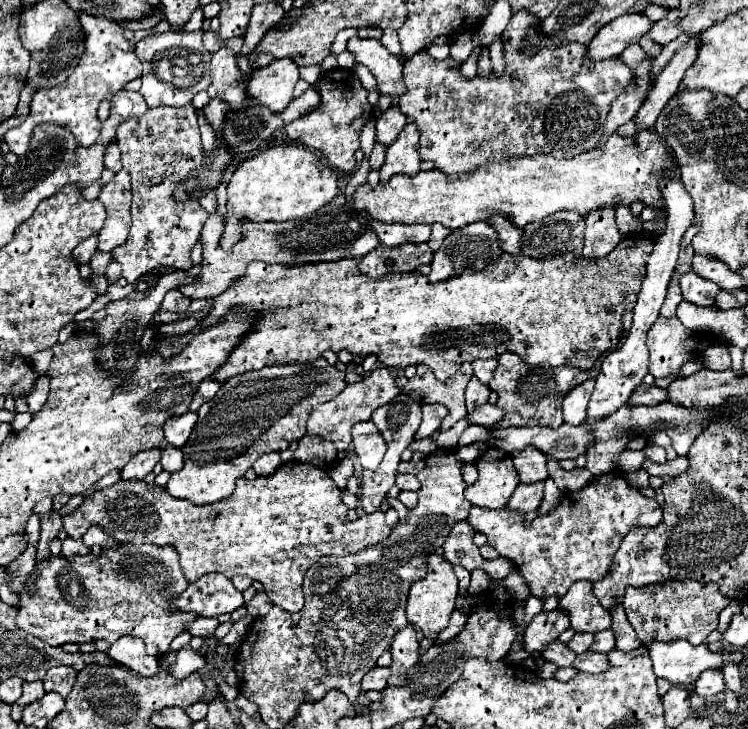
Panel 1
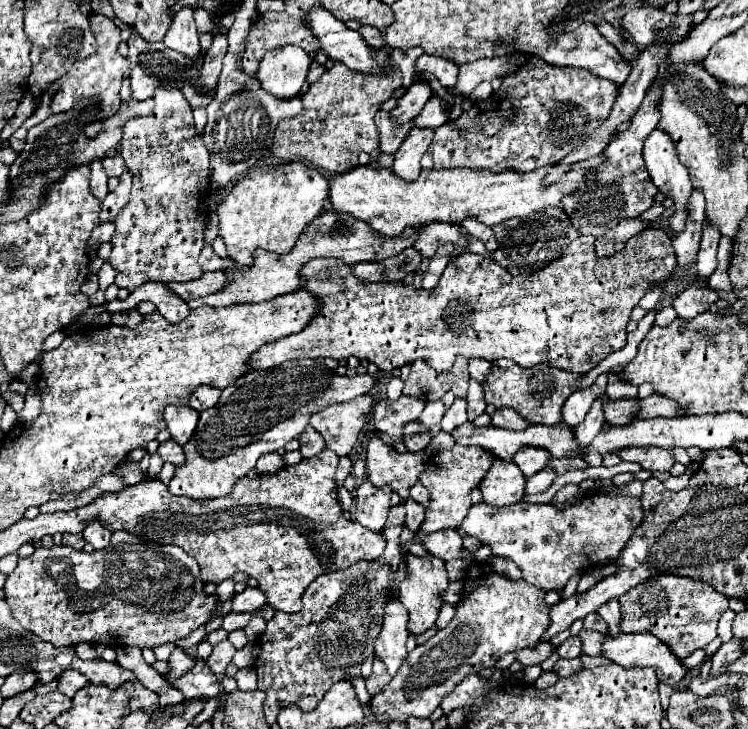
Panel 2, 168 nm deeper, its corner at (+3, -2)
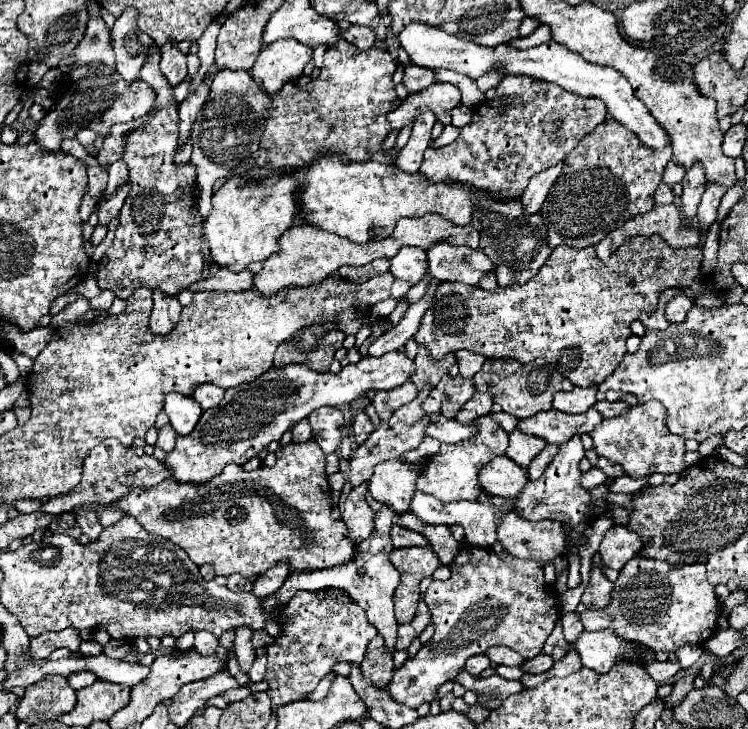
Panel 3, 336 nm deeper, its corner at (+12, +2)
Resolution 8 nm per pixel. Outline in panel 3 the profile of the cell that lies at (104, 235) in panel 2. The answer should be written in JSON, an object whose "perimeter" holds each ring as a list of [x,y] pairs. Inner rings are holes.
{"perimeter":[[[126,181],[124,185],[120,185],[120,189],[112,197],[106,197],[100,201],[98,205],[98,223],[100,225],[108,225],[120,213],[122,203],[128,197],[128,193],[130,193],[130,183]]]}

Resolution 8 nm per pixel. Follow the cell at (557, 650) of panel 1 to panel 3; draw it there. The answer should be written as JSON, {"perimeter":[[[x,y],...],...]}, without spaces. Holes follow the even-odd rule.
{"perimeter":[[[490,647],[484,653],[492,665],[520,665],[524,659],[518,653],[512,653],[512,649],[504,649],[504,647]]]}

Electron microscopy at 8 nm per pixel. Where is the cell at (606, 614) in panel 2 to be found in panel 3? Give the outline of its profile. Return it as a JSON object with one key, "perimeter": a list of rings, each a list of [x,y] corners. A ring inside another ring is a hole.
{"perimeter":[[[592,565],[590,581],[588,581],[588,587],[584,589],[582,603],[584,603],[588,609],[602,609],[602,607],[608,605],[610,593],[612,593],[612,581],[606,579],[606,575],[602,573],[600,567]]]}

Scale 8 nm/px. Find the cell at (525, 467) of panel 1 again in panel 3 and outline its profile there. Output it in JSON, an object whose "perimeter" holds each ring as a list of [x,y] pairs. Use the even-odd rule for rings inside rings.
{"perimeter":[[[512,431],[510,433],[510,445],[506,449],[506,455],[516,461],[520,467],[528,467],[530,461],[546,447],[546,441],[536,437],[536,435],[526,435],[522,431]]]}

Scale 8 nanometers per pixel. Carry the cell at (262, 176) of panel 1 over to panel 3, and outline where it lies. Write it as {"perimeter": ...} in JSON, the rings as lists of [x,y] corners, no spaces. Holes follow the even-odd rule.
{"perimeter":[[[282,175],[276,187],[266,187],[262,181],[238,183],[238,177],[228,179],[212,199],[212,211],[204,219],[204,235],[210,247],[208,265],[228,267],[234,273],[240,273],[254,261],[268,259],[278,245],[278,239],[286,229],[292,227],[292,221],[298,213],[296,201],[296,181],[292,175]]]}

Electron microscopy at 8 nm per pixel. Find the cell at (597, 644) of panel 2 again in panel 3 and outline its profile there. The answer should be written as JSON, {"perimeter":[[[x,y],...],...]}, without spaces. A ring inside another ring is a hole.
{"perimeter":[[[564,613],[564,615],[560,617],[560,623],[562,623],[562,627],[564,627],[564,637],[566,637],[568,643],[570,643],[570,641],[576,641],[576,637],[584,631],[578,613]]]}

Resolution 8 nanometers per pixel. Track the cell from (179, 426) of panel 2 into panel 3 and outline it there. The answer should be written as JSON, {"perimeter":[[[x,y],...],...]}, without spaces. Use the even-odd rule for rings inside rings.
{"perimeter":[[[168,393],[166,395],[166,403],[164,403],[164,411],[170,417],[170,425],[174,427],[174,431],[178,435],[188,435],[192,433],[192,429],[196,427],[202,409],[200,405],[186,395],[180,393]]]}

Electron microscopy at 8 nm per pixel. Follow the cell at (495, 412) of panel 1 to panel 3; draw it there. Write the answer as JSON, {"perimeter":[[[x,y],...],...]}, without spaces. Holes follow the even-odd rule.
{"perimeter":[[[550,409],[550,411],[538,413],[536,417],[522,419],[518,423],[518,429],[524,433],[542,437],[548,443],[560,445],[570,441],[574,435],[590,433],[600,421],[602,417],[596,409],[588,409],[588,413],[580,413],[580,415],[568,415],[568,413]]]}

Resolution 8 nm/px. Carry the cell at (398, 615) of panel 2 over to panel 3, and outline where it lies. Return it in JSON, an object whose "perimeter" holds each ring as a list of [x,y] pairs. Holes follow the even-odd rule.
{"perimeter":[[[382,507],[376,515],[374,515],[374,531],[368,539],[364,539],[356,551],[352,561],[344,563],[344,565],[336,565],[332,569],[304,569],[304,571],[294,571],[292,577],[288,577],[288,581],[268,597],[268,601],[264,601],[264,609],[272,609],[278,603],[288,603],[296,591],[320,591],[320,589],[344,589],[352,601],[356,601],[362,609],[366,609],[368,621],[378,629],[380,635],[384,635],[384,641],[388,645],[390,651],[394,651],[396,645],[396,631],[398,631],[398,623],[394,619],[394,605],[392,605],[392,597],[394,597],[394,589],[400,581],[400,573],[396,571],[396,567],[388,561],[390,551],[392,551],[392,539],[388,537],[390,527],[394,525],[396,515],[392,515],[392,511],[388,507]]]}

